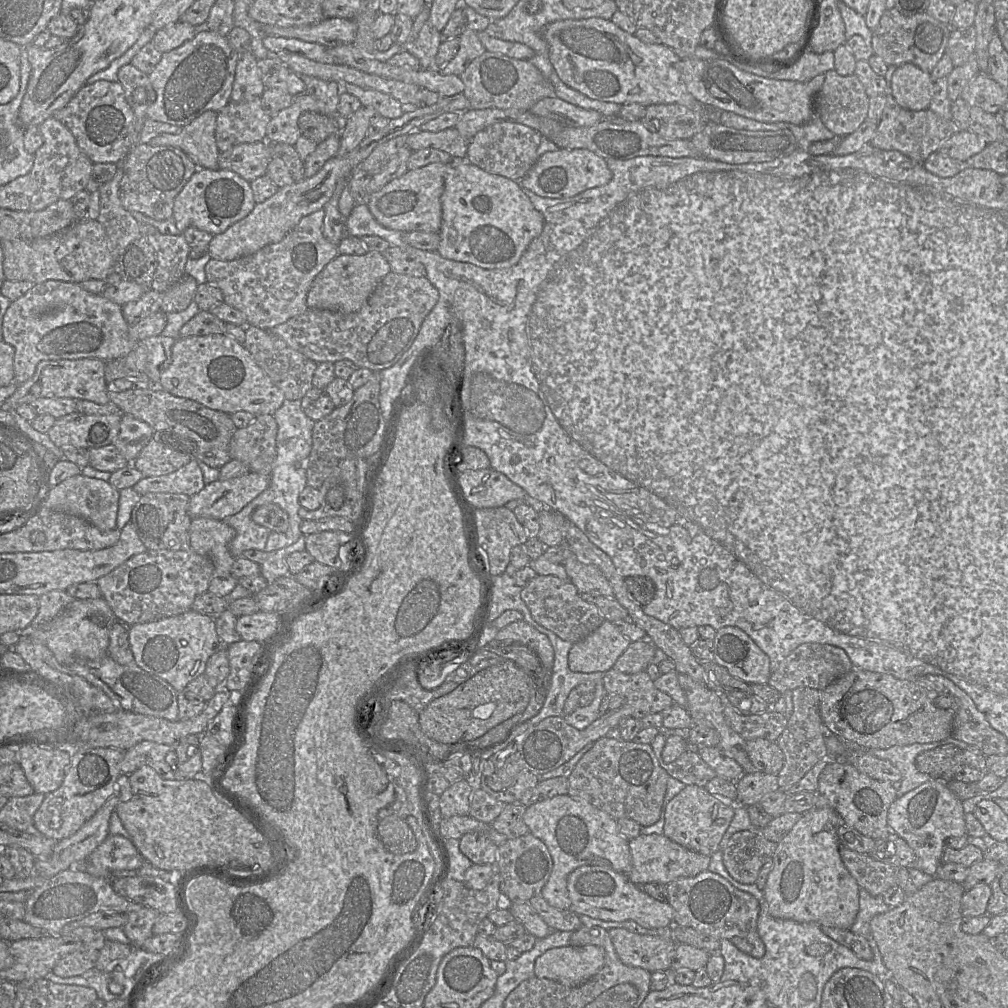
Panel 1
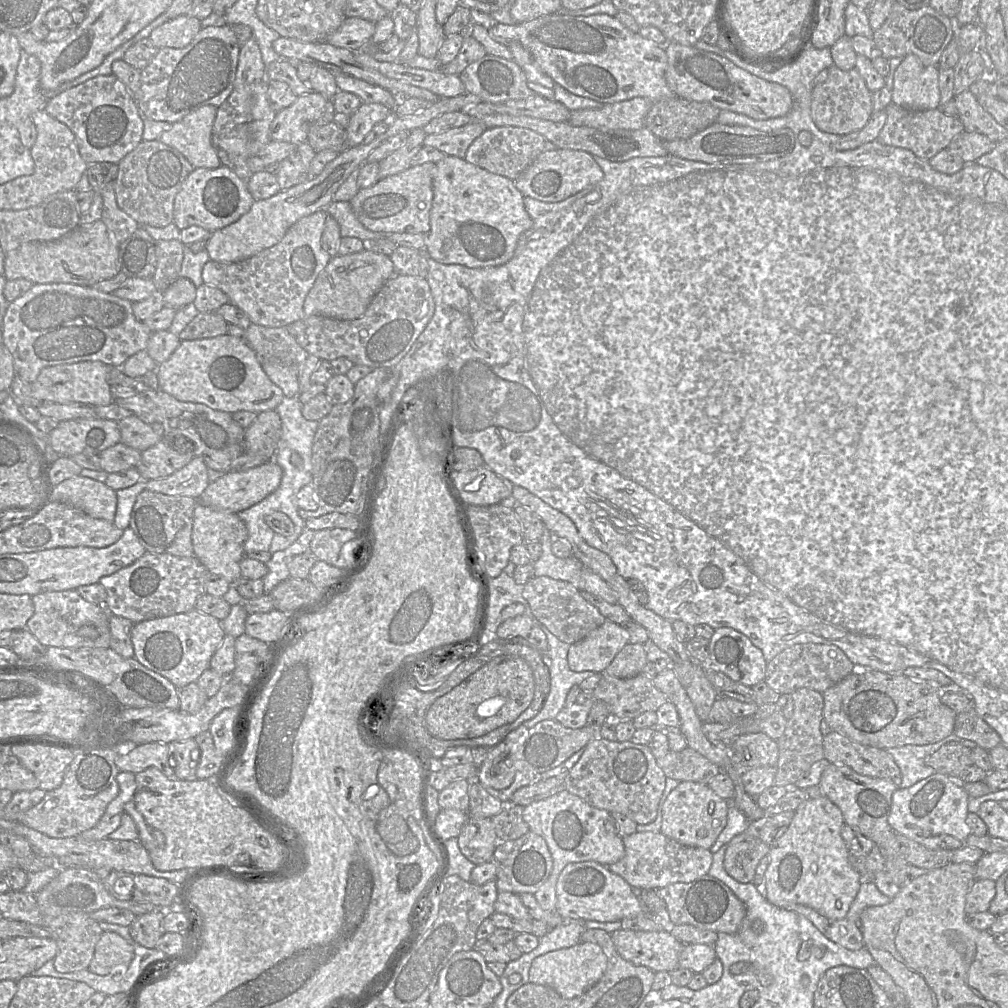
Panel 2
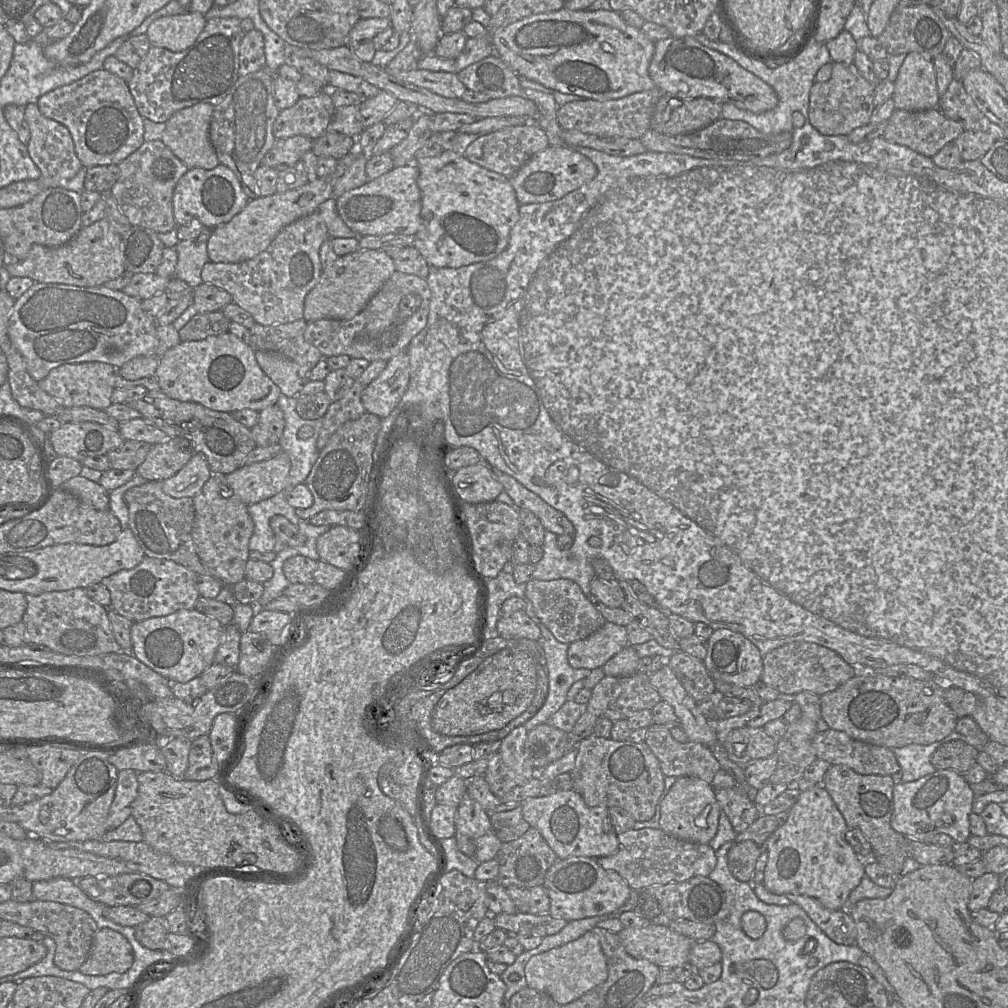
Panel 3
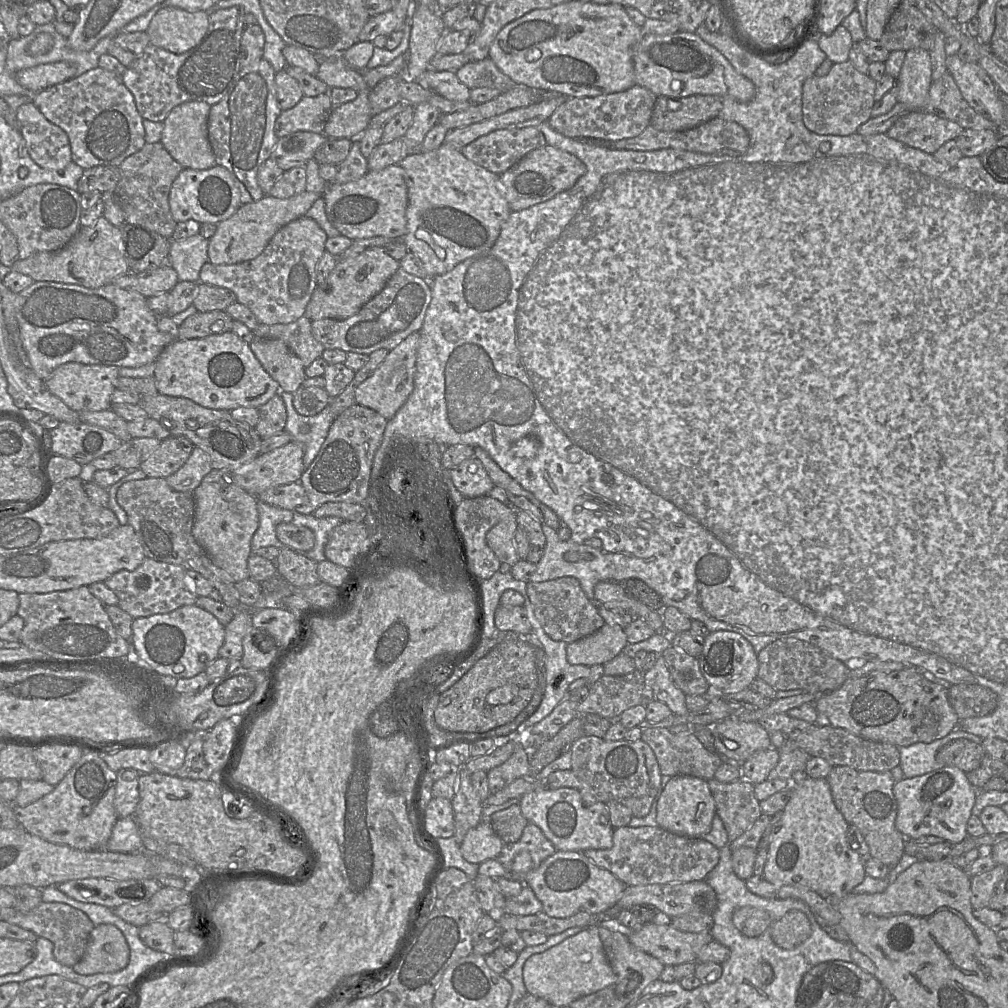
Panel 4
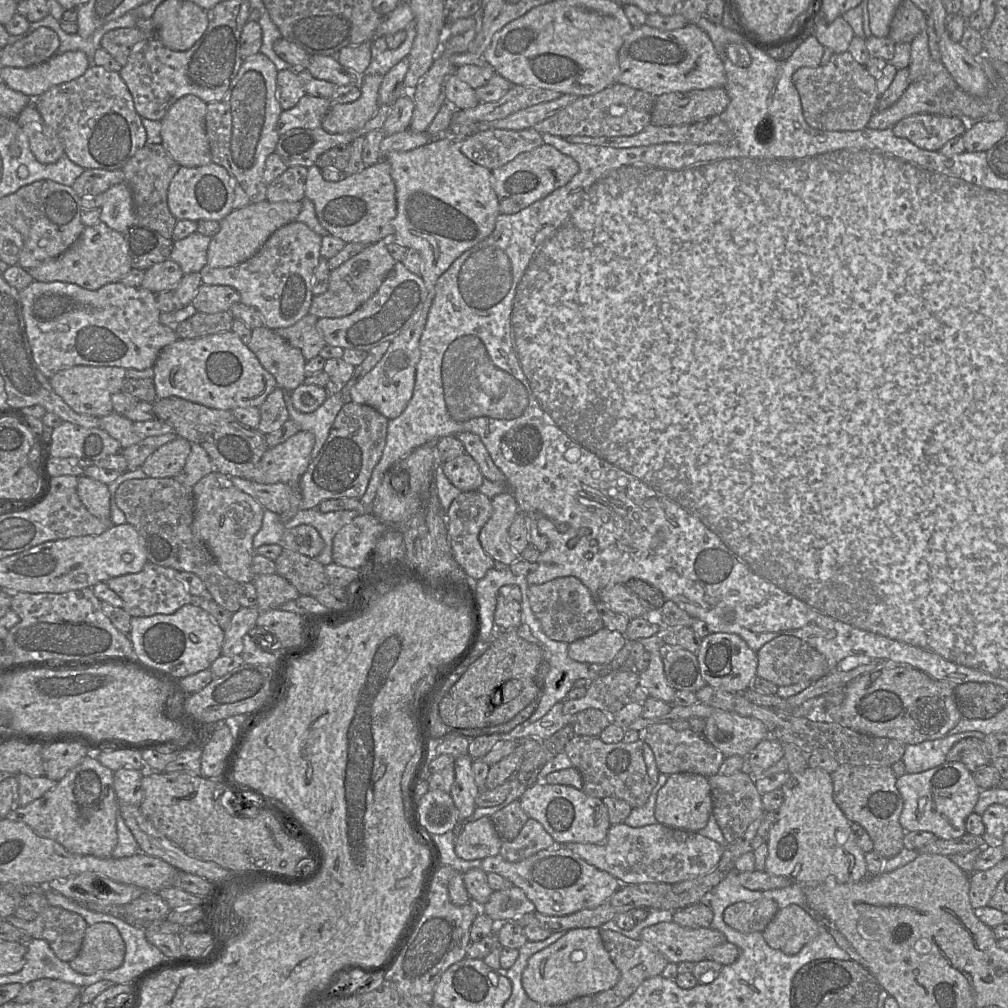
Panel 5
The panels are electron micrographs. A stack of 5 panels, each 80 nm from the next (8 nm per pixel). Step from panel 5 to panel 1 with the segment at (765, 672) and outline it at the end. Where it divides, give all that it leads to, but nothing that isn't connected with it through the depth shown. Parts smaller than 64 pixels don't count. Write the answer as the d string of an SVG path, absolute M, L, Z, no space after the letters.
M805 643L784 658L776 670L771 671L767 683L782 694L799 687L810 687L822 691L853 669L850 657L842 648L830 644Z

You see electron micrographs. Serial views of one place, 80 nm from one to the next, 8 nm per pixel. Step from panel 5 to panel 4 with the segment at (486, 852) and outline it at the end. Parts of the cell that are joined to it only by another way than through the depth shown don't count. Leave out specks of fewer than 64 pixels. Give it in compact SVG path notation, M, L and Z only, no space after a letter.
M483 819L477 826L468 830L460 844L460 851L466 861L480 864L486 860L497 859L503 844L490 822Z

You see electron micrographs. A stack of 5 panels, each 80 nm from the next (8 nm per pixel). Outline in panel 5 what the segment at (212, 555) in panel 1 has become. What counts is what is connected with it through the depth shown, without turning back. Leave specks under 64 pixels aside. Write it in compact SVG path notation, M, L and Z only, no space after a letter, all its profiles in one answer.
M215 471L193 486L194 517L192 532L213 555L220 569L237 583L252 582L253 539L261 529L263 507L250 495L237 489L230 477Z

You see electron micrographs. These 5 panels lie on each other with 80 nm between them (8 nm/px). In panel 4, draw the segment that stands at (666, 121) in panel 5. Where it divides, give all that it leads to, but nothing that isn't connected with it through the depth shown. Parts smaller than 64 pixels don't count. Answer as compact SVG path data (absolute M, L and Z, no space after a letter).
M718 95L658 96L650 125L661 131L683 131L718 116L723 99Z

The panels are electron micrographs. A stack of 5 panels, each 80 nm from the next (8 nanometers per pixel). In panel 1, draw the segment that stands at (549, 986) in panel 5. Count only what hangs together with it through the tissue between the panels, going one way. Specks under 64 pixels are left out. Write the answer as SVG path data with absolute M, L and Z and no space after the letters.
M595 945L553 948L535 960L534 976L573 988L594 976L604 962L603 950Z

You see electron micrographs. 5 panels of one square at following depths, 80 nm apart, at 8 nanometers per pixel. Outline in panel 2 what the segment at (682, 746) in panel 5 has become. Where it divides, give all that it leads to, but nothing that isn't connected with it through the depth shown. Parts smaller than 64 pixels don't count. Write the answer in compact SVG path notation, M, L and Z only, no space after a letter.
M661 730L654 731L648 747L666 777L679 782L693 781L708 784L722 771L719 766L689 746L679 752L670 750L668 736Z

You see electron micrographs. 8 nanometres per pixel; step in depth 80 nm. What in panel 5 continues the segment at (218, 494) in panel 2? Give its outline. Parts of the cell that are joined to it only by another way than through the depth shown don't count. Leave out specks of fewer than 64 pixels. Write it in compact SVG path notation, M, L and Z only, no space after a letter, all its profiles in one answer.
M300 430L285 442L269 448L252 470L252 481L260 484L298 484L312 461L314 444L314 434Z

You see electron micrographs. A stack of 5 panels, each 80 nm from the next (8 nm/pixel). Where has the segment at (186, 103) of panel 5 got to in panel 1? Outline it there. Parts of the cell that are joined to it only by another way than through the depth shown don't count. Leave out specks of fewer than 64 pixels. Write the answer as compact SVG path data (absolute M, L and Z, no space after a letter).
M206 111L177 134L164 133L150 142L154 146L172 146L181 149L198 168L218 170L220 151L215 141L216 111Z

